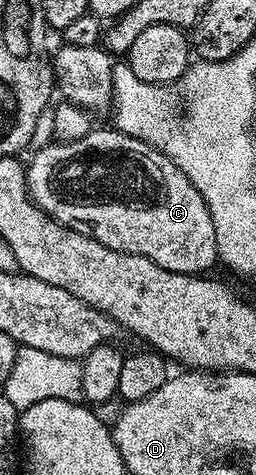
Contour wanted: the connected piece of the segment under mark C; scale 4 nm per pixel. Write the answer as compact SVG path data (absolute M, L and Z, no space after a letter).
M95 127L92 128L89 135L85 135L85 139L52 143L43 149L34 150L30 155L32 156L31 162L28 160L25 165L27 170L27 190L31 200L41 207L41 211L45 211L57 223L61 223L81 235L97 239L97 243L101 243L113 251L125 251L129 255L141 255L145 259L153 259L153 263L157 263L157 267L165 267L165 271L203 275L211 271L207 269L217 265L219 261L217 243L219 240L213 231L213 219L209 215L209 207L205 203L201 191L197 191L197 187L193 187L193 183L189 183L187 176L166 155L154 149L152 145L146 145L141 139L133 139L114 127L108 127L108 129Z

